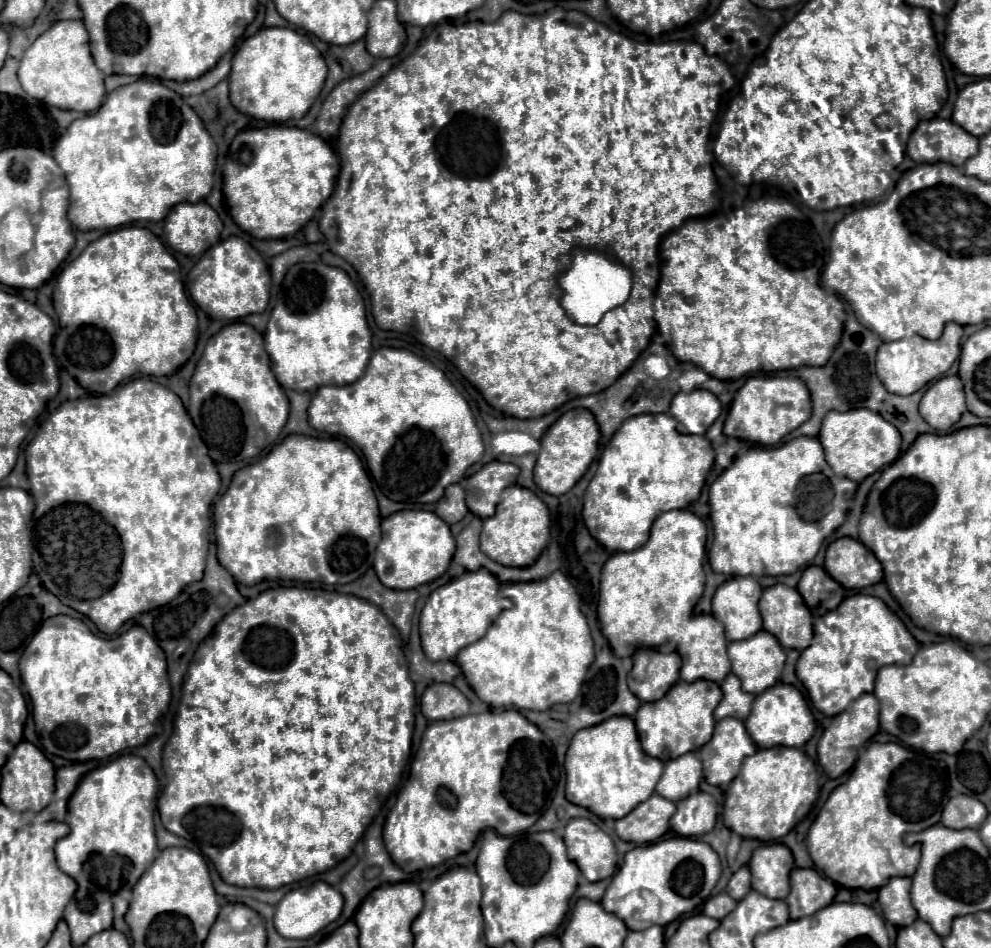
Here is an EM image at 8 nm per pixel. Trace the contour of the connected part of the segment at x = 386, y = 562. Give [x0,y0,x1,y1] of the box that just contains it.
[375,511,455,591]

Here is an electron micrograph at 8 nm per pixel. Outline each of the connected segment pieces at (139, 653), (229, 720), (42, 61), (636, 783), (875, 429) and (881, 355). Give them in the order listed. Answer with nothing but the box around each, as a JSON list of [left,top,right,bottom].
[[19,615,171,761],[157,589,413,889],[17,21,105,113],[565,717,663,819],[819,409,901,483],[877,323,963,395]]

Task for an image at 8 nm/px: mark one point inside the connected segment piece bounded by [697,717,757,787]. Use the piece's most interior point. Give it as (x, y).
(722, 756)

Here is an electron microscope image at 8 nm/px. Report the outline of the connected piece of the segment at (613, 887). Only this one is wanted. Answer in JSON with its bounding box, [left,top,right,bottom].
[603,837,721,931]

